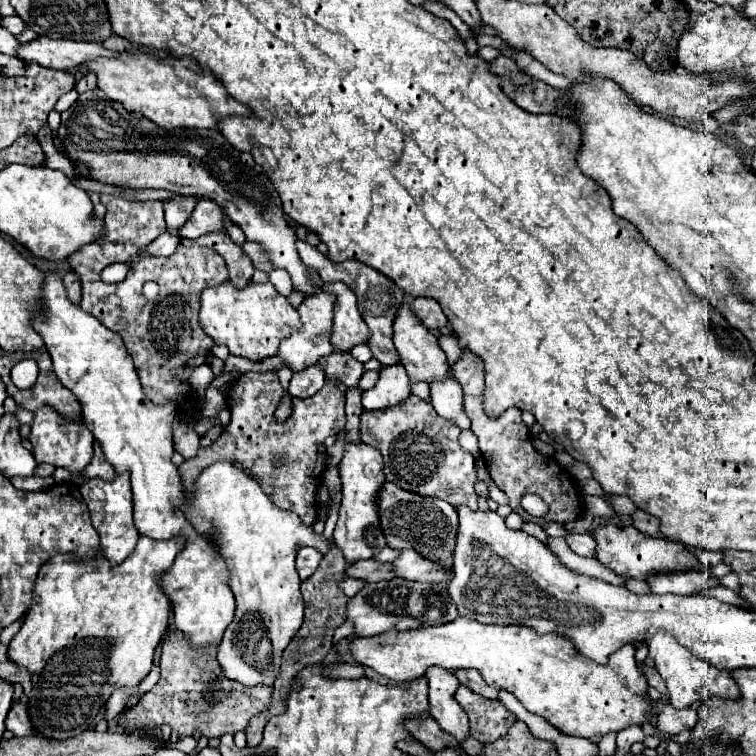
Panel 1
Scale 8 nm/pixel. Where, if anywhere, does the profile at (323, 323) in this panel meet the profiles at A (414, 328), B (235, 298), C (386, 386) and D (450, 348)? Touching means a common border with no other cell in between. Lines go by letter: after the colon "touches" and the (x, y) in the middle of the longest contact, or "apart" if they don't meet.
A: apart
B: touches (293, 332)
C: apart
D: apart

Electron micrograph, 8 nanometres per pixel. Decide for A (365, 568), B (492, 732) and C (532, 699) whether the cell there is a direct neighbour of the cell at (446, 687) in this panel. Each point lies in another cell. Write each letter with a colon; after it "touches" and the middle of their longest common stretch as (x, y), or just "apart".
A: apart
B: touches (463, 709)
C: touches (437, 666)

